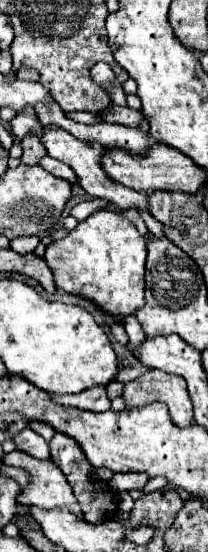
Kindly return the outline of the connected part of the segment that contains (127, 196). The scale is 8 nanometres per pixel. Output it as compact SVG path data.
M45 127L43 129L43 137L41 137L41 143L45 145L45 149L49 151L49 157L53 159L59 159L63 163L67 163L79 177L79 185L93 197L99 197L99 199L107 199L109 203L115 203L119 209L147 209L147 195L145 193L139 193L139 191L133 191L125 185L119 185L115 181L111 181L103 167L99 165L99 159L101 159L101 153L103 153L103 145L99 143L85 143L85 141L79 141L77 137L73 137L69 131L61 129L61 127Z

